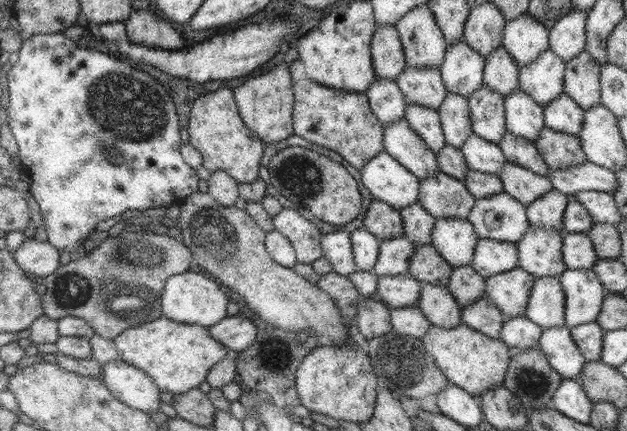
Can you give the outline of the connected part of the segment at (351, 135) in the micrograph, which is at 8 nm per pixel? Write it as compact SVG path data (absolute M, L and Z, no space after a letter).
M299 59L291 63L290 75L294 92L295 135L339 153L347 164L360 170L371 158L384 150L385 126L373 114L366 93L337 90L311 81L305 75L303 63Z

